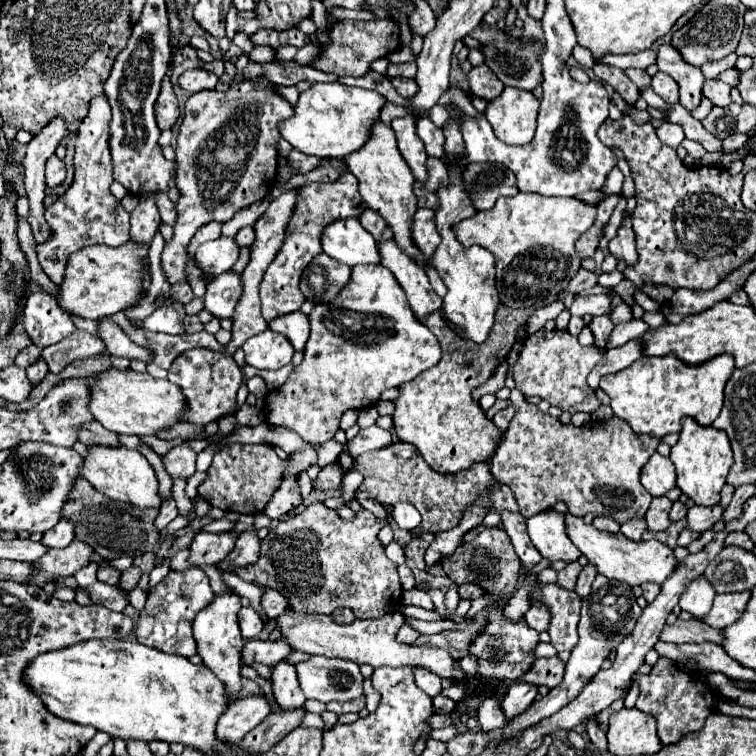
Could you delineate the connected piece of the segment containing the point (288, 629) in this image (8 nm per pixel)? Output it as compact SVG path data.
M286 610L284 614L276 618L276 626L282 630L282 636L290 642L294 650L328 656L328 658L346 658L356 664L370 664L374 668L384 664L386 666L420 666L440 674L442 678L456 678L456 682L464 680L462 668L452 670L452 656L446 650L396 642L396 632L400 628L400 622L404 622L404 616L400 612L386 614L376 620L354 620L352 624L346 624L346 626L336 624L330 616L324 616L324 614L298 614L294 610Z

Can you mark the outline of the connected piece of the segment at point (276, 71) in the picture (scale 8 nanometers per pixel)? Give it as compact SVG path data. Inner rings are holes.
M274 60L268 66L256 66L256 64L250 62L244 68L244 76L246 76L246 80L256 80L258 76L264 76L270 82L280 84L280 86L294 86L300 80L308 80L310 84L338 80L336 74L326 74L322 70L316 70L314 66L300 66L294 60L292 62L284 62L284 64L280 64L280 62Z

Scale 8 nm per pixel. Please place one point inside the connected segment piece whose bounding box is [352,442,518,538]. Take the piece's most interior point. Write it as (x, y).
(398, 473)

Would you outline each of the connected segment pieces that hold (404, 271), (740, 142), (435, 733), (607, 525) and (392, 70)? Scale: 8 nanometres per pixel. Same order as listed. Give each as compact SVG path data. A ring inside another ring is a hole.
M394 240L378 242L380 254L384 258L382 266L386 266L398 280L398 284L404 288L408 302L416 314L416 318L424 318L436 310L442 308L442 298L432 290L426 272L416 266L412 258L408 258Z
M732 134L730 138L724 138L720 152L722 152L722 154L730 154L730 152L738 150L740 146L744 146L744 142L746 142L748 138L750 138L748 134Z
M452 724L452 726L448 726L442 729L433 729L432 734L428 734L432 739L439 740L442 742L447 742L448 740L452 740L456 734L460 734L458 732L458 728Z
M594 518L592 526L604 532L620 532L620 524L616 524L612 518Z
M404 62L404 64L390 64L388 66L388 72L386 72L388 78L414 78L416 76L416 62Z

